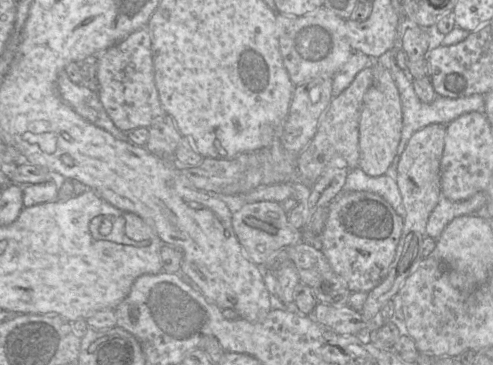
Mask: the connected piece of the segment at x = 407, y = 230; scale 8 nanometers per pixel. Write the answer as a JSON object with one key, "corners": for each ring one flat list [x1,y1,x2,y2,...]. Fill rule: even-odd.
{"corners":[[430,124,415,132,409,139,397,166,396,183,399,187,405,216,403,230,396,248,396,254,389,271,382,282,367,293,367,299,360,311,370,331,380,327,388,320,380,318,379,313,384,304,398,294,404,280,417,268,421,254,421,244,426,236,428,218,436,207,441,193,440,163,443,155,447,124]]}

